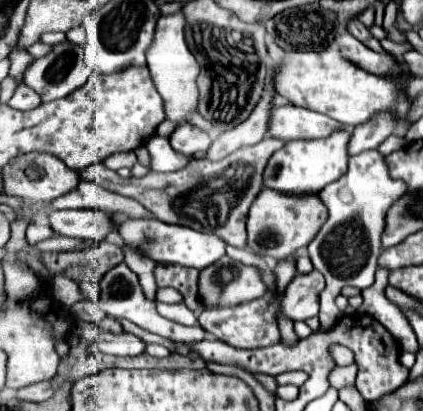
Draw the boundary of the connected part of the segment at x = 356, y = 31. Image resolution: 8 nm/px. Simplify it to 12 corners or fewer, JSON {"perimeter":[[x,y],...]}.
{"perimeter":[[349,20],[347,30],[371,50],[383,52],[379,40],[357,20]]}

